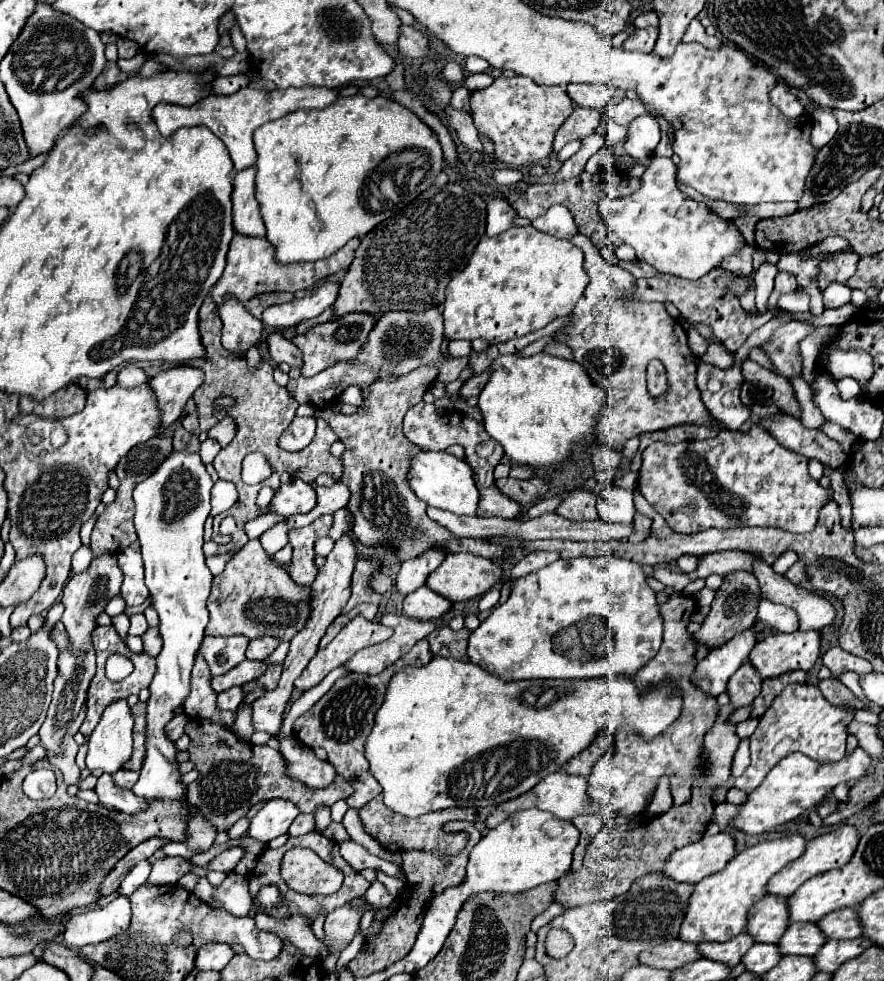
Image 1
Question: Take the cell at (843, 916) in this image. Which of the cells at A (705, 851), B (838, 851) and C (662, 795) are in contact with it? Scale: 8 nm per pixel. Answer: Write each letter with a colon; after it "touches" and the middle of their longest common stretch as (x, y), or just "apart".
A: apart
B: apart
C: apart

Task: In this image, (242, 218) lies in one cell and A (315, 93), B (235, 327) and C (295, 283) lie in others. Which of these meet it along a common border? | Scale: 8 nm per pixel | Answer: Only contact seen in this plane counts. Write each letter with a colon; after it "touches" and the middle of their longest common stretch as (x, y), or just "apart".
A: touches (244, 169)
B: apart
C: touches (248, 235)

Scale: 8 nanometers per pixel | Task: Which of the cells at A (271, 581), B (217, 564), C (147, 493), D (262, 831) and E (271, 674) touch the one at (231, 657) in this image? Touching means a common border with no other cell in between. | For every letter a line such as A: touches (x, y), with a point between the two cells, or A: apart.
A: touches (229, 635)
B: apart
C: touches (201, 642)
D: apart
E: apart

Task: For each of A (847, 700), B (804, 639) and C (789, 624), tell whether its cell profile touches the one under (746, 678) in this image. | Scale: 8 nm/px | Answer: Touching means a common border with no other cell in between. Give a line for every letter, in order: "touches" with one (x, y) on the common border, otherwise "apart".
A: apart
B: touches (755, 670)
C: apart

